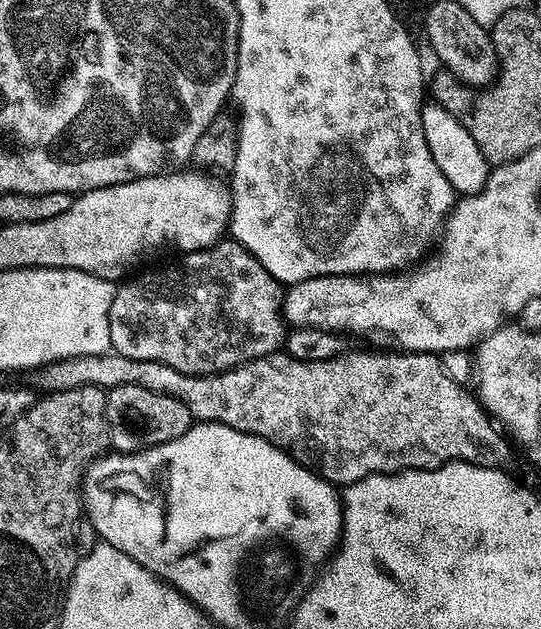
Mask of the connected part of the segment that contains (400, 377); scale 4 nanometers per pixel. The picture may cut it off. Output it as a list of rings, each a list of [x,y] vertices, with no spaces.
[[[361,350],[358,354],[348,354],[342,352],[327,360],[315,360],[314,362],[304,362],[277,352],[268,358],[256,358],[250,362],[244,362],[241,366],[236,366],[230,370],[224,370],[218,374],[184,374],[167,364],[159,364],[155,360],[131,360],[131,356],[123,356],[116,352],[108,354],[92,354],[91,356],[79,356],[78,358],[65,358],[63,361],[51,362],[44,367],[45,390],[70,390],[80,386],[100,386],[102,390],[108,392],[117,386],[135,384],[139,388],[147,388],[151,392],[159,392],[187,404],[187,408],[192,412],[197,422],[218,422],[227,428],[235,428],[239,432],[254,434],[260,438],[266,438],[272,446],[277,446],[299,463],[307,466],[310,470],[321,475],[327,482],[332,482],[334,487],[344,488],[355,480],[363,480],[372,474],[399,474],[402,470],[432,470],[434,466],[443,466],[446,462],[471,462],[478,466],[491,466],[494,468],[504,467],[505,461],[509,458],[509,446],[505,443],[505,438],[492,426],[490,415],[476,397],[473,398],[465,391],[466,387],[462,383],[455,381],[449,375],[448,370],[443,368],[440,357],[433,352],[396,352],[397,354],[368,354]]]

